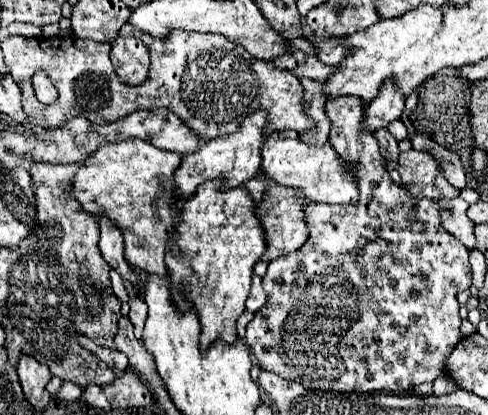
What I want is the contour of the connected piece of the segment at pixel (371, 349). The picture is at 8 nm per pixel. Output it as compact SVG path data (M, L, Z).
M328 97L326 101L326 115L332 121L330 127L330 143L338 151L338 155L356 165L356 177L360 187L360 201L358 205L326 205L326 203L310 203L306 207L306 219L310 225L310 237L304 247L288 257L278 257L270 261L268 271L262 279L264 291L268 295L266 305L254 313L254 319L246 325L246 343L256 357L262 369L278 373L284 379L296 381L306 389L322 389L322 391L336 391L336 393L372 393L372 391L388 391L388 393L406 393L414 385L432 383L438 375L442 375L444 365L456 343L462 339L460 333L460 317L458 317L458 301L456 295L460 291L470 289L472 285L472 269L468 261L468 249L442 227L440 205L436 199L412 199L404 187L394 185L388 171L384 169L384 161L378 151L378 141L372 131L362 129L362 119L366 113L364 101L360 97Z

